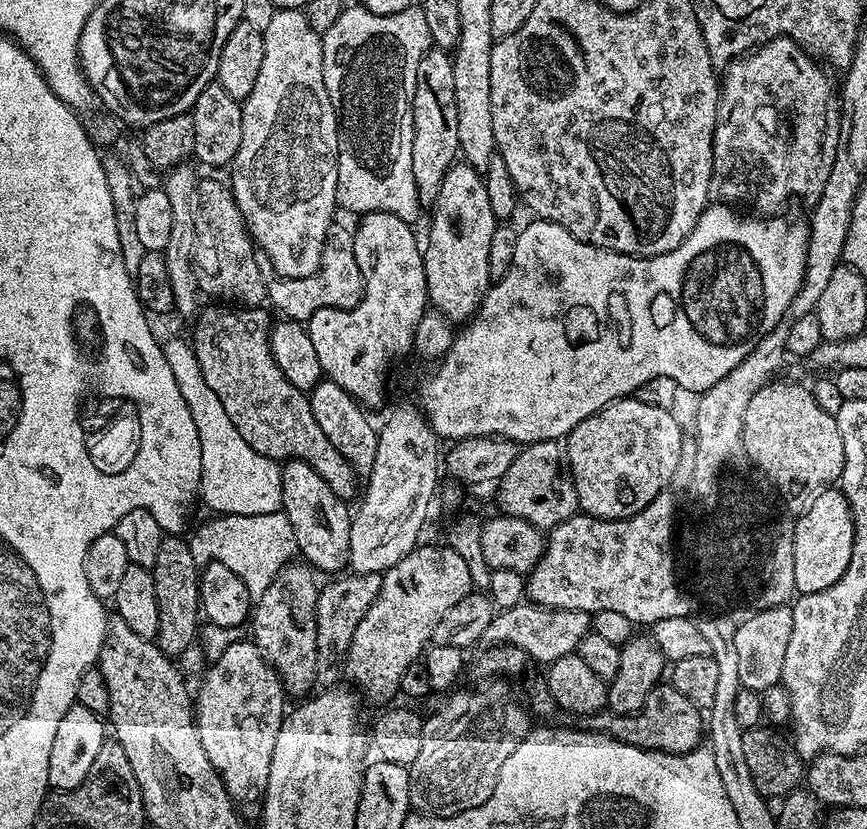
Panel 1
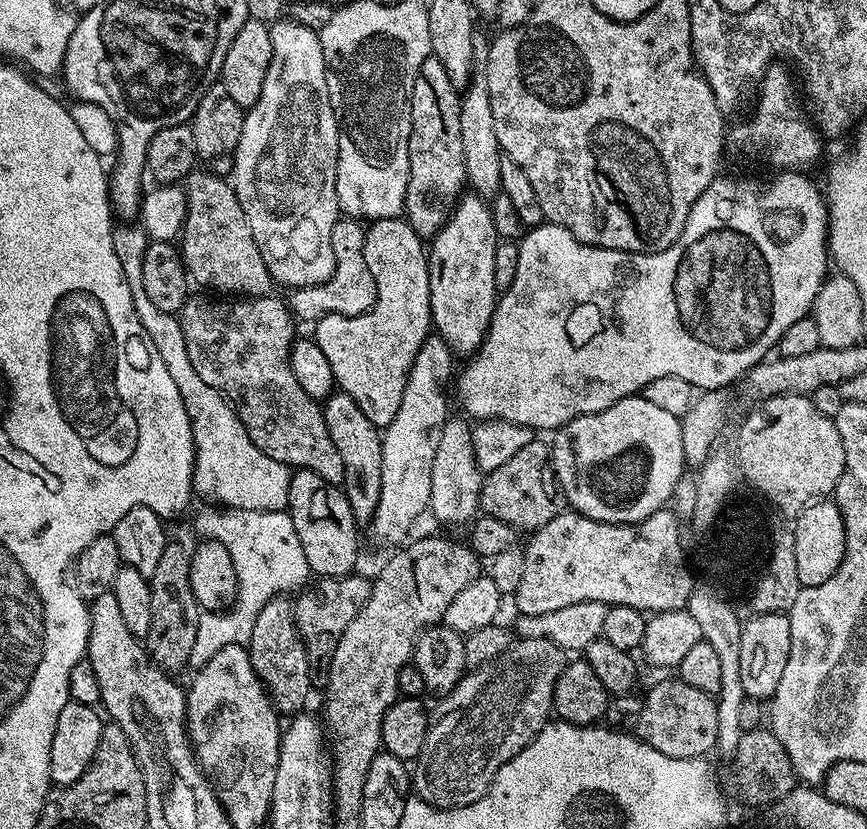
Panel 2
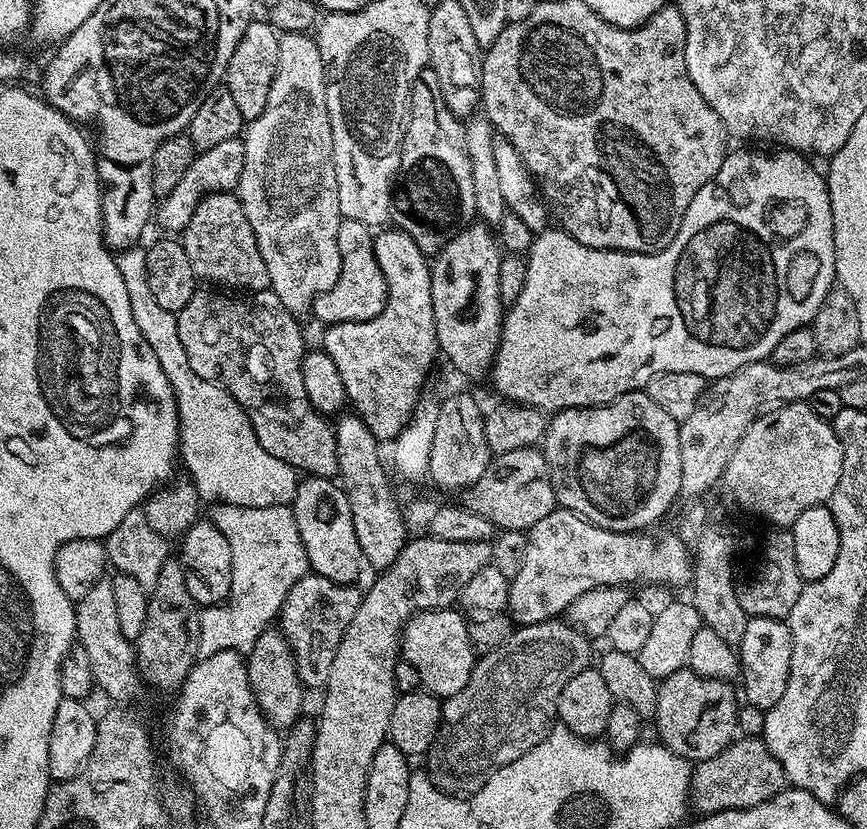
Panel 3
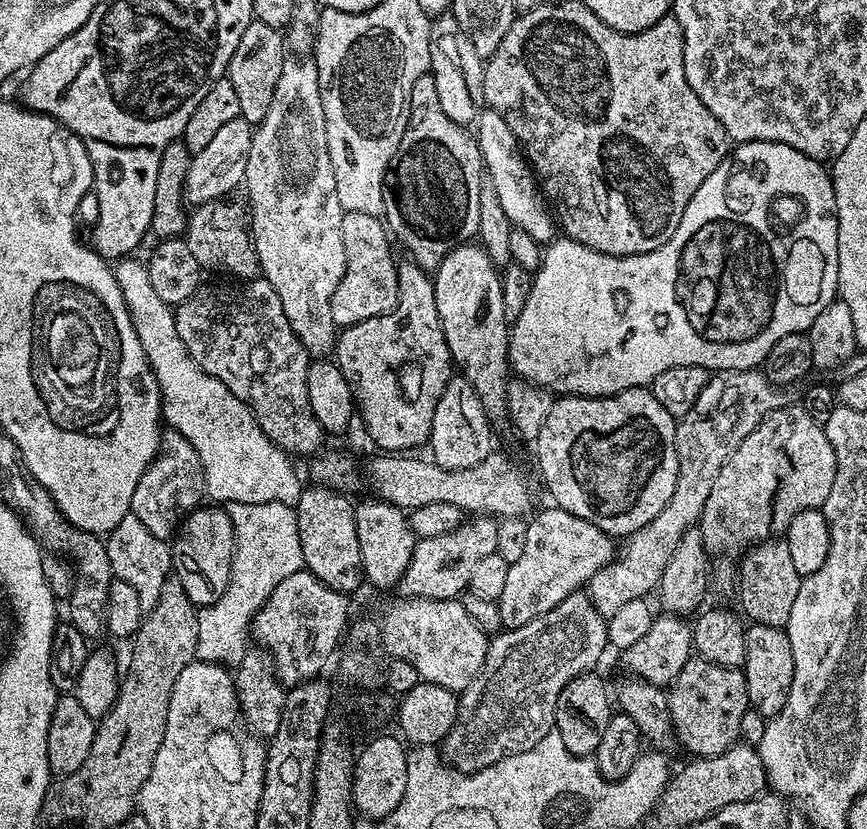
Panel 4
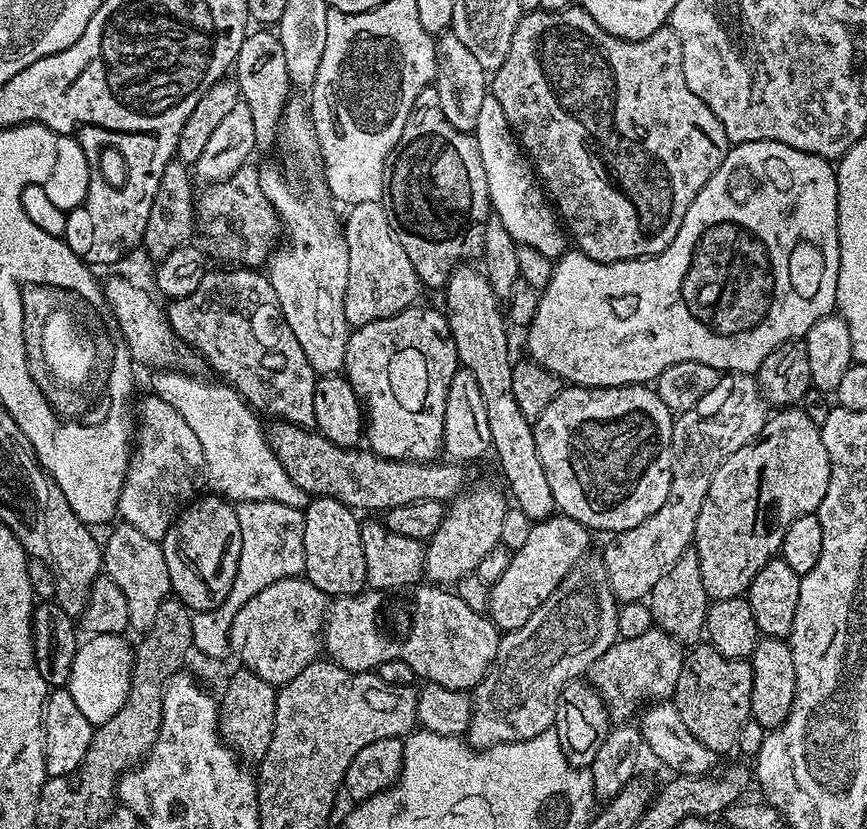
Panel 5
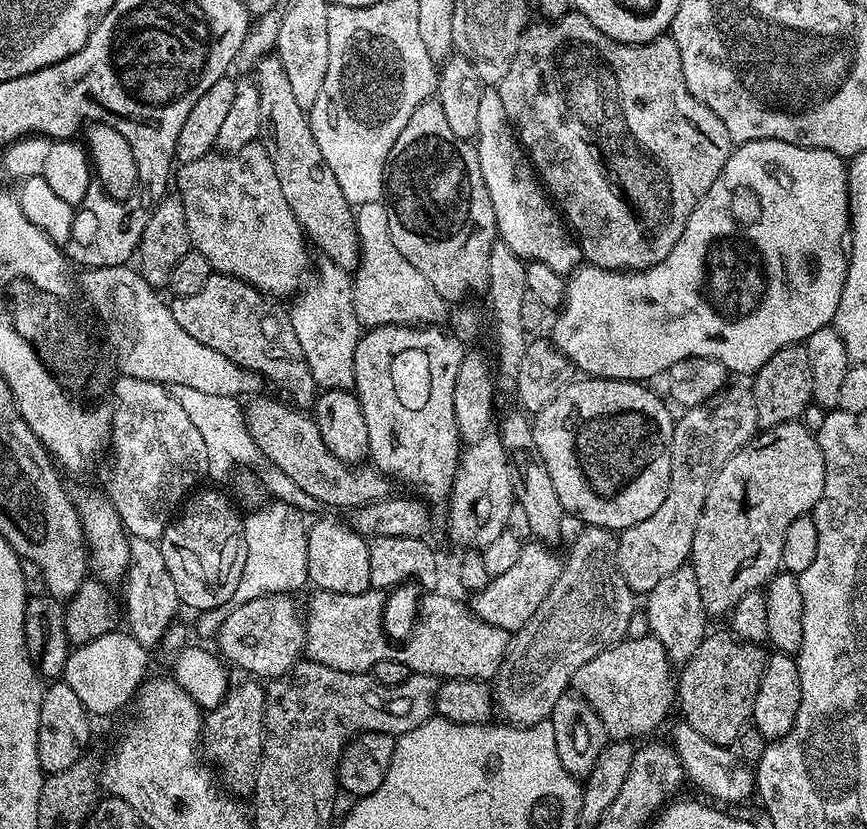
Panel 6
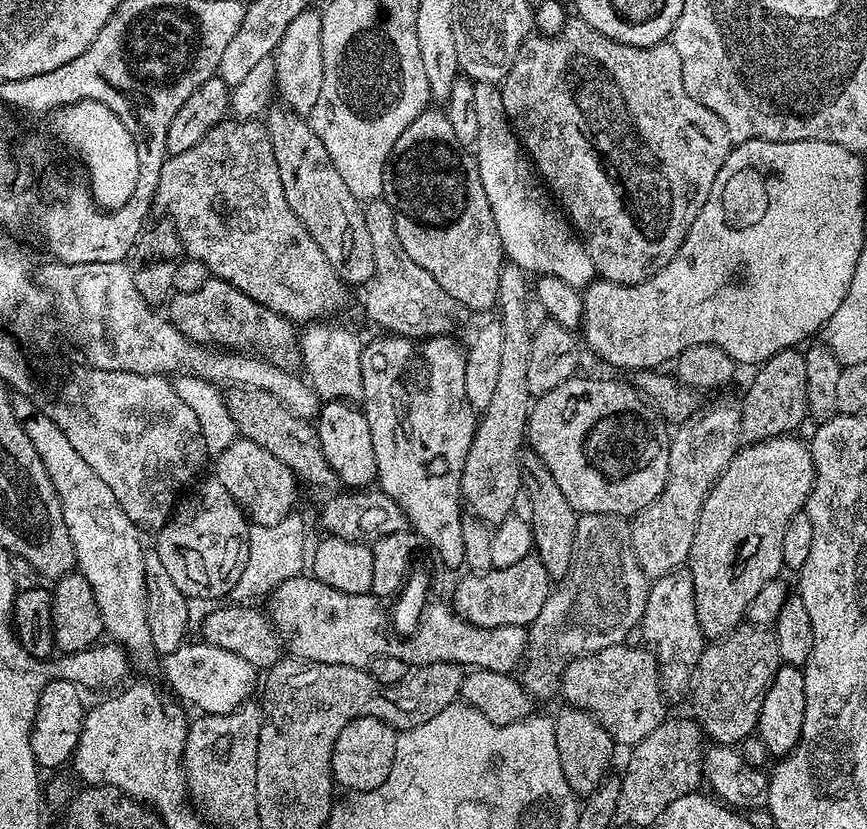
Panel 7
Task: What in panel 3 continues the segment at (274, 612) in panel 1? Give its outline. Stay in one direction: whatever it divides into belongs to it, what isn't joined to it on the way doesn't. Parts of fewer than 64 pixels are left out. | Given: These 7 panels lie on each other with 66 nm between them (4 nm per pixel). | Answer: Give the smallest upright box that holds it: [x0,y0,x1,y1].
[246,626,306,730]

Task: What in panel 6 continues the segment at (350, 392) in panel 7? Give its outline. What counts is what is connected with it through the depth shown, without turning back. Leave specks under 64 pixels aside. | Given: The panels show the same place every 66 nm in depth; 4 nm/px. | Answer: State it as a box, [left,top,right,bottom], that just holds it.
[291,258,362,389]

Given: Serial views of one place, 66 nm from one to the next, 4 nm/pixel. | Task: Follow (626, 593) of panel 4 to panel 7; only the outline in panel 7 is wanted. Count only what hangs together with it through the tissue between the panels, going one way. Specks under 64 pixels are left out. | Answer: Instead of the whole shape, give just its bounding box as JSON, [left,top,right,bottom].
[631,402,740,576]

